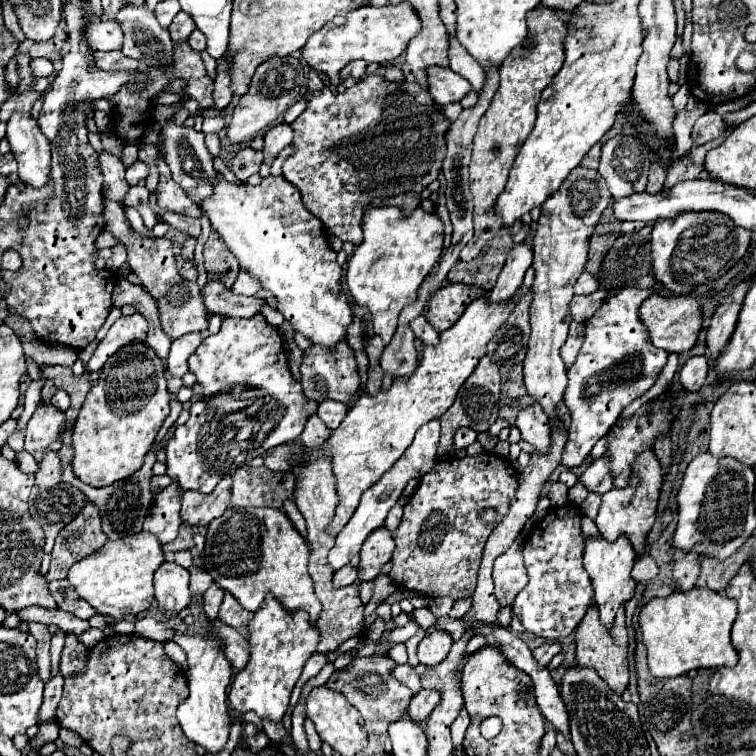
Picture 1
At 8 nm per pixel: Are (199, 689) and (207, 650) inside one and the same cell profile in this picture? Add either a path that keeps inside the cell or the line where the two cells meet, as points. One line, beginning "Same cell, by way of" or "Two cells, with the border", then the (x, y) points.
Same cell, by way of (206, 670)

